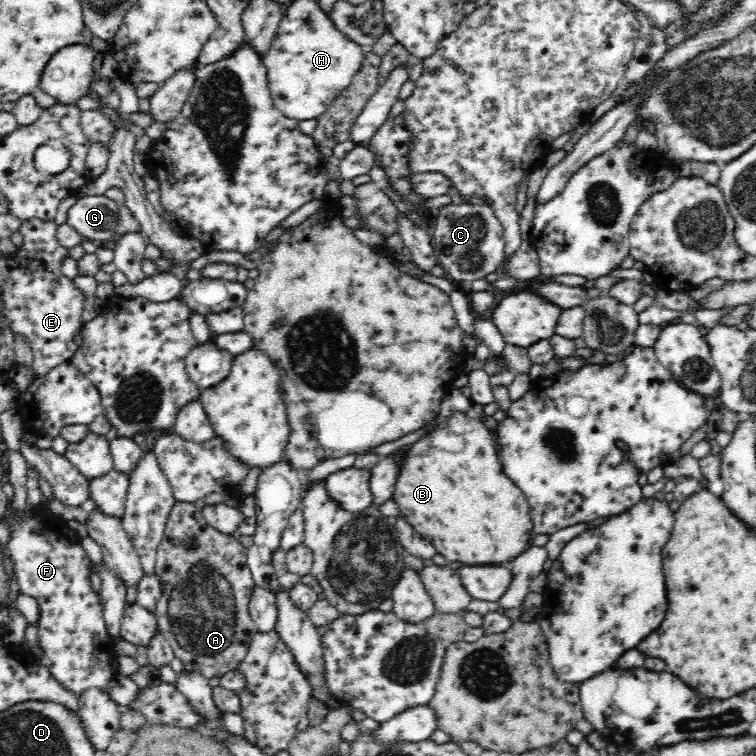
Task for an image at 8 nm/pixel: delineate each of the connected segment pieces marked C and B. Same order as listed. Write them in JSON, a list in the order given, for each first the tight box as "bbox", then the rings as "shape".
[{"bbox":[431,203,506,284],"shape":[[[460,203],[447,204],[440,208],[431,245],[435,250],[439,266],[462,284],[485,278],[496,272],[505,262],[506,249],[502,226],[492,209],[484,204]]]},{"bbox":[391,410,533,566],"shape":[[[454,410],[447,418],[442,418],[439,414],[435,418],[435,425],[428,429],[423,435],[420,435],[414,442],[403,447],[403,455],[401,456],[402,466],[398,473],[394,490],[392,491],[391,500],[398,504],[399,516],[401,516],[416,533],[423,535],[435,547],[438,553],[442,554],[450,562],[462,562],[468,566],[482,566],[484,564],[508,563],[515,559],[520,553],[527,548],[527,542],[532,536],[533,527],[531,521],[531,512],[525,496],[522,492],[508,480],[506,474],[503,473],[503,467],[499,461],[499,454],[496,442],[492,439],[490,430],[486,424],[480,419],[476,413]]]}]

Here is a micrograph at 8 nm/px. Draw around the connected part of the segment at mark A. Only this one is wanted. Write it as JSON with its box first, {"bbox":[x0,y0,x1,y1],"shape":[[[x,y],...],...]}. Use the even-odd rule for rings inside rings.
{"bbox":[154,501,257,679],"shape":[[[176,501],[156,551],[155,576],[162,585],[162,596],[154,612],[158,629],[168,641],[175,658],[183,664],[183,672],[196,672],[206,679],[220,679],[237,669],[248,654],[251,639],[257,634],[249,615],[249,603],[256,587],[247,563],[247,548],[235,536],[209,525],[193,503]]]}

